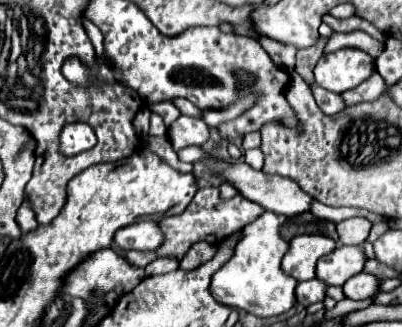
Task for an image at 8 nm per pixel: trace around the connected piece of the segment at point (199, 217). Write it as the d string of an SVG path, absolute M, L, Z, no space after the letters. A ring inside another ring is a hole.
M207 186L207 188L201 188L197 190L197 194L193 196L191 204L185 208L185 212L177 214L177 216L163 216L157 220L157 226L161 228L163 232L163 244L159 248L155 248L153 252L139 252L139 250L131 250L131 252L125 252L123 256L127 258L127 262L135 264L135 266L147 266L151 260L159 258L159 256L177 256L181 258L195 242L201 242L201 240L207 240L209 244L213 246L219 246L223 240L227 240L233 232L237 230L243 230L247 224L251 224L255 218L259 218L265 210L243 198L243 196L235 196L235 198L229 198L229 200L221 200L219 198L219 188L215 186Z

